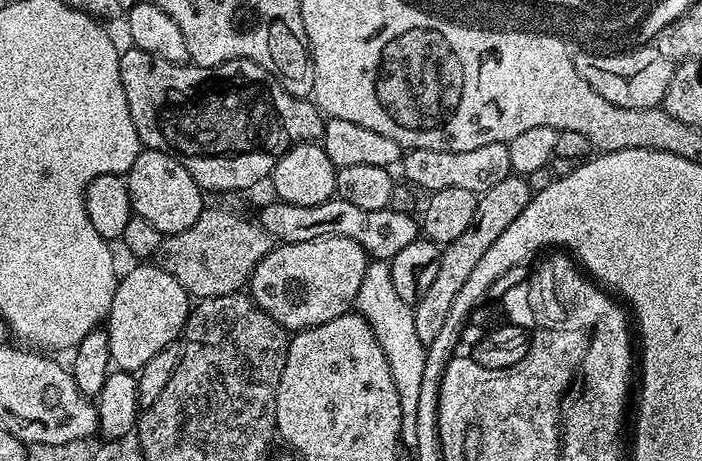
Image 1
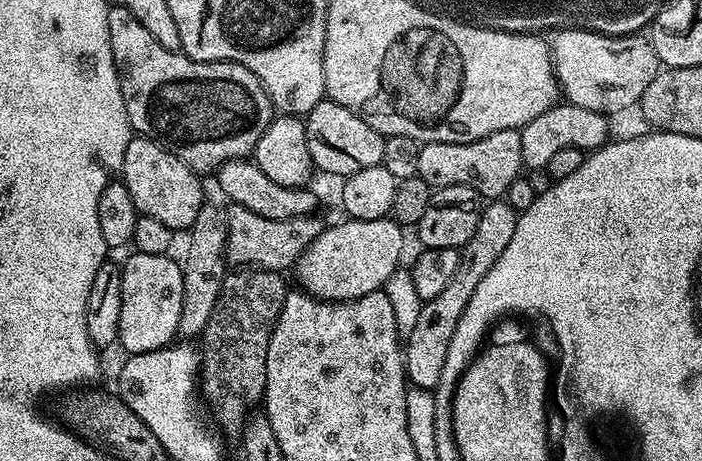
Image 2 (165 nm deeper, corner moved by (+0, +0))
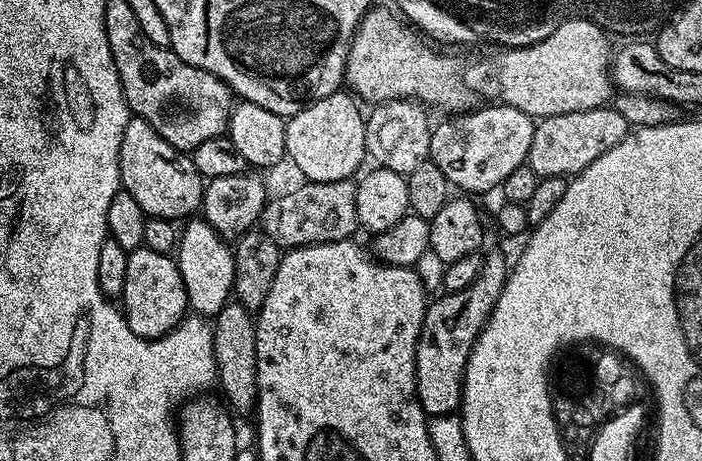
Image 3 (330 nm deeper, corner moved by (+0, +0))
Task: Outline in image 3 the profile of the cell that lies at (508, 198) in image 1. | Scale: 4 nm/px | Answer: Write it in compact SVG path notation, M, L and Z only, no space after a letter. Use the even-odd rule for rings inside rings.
M487 253L478 278L466 290L437 295L429 303L416 347L416 393L425 416L450 416L459 409L470 350L506 286L509 271L502 253Z

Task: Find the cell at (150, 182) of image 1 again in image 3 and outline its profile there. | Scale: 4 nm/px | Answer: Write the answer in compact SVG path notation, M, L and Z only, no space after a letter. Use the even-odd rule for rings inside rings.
M141 116L129 119L120 151L120 186L130 194L130 198L134 198L134 202L138 202L138 206L142 206L145 216L157 216L173 222L191 217L195 213L192 211L201 207L205 183L189 153L170 146L170 142L166 142L166 138L162 138L158 130L154 130L154 126Z

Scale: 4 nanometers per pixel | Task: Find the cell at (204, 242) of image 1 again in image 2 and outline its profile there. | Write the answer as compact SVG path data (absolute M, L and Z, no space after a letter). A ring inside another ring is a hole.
M232 204L226 212L228 218L228 241L226 242L226 260L229 265L243 266L244 268L261 268L271 272L283 273L284 268L291 269L300 256L311 246L314 238L324 231L325 221L319 220L319 215L295 216L285 220L262 218L262 214L254 214L254 210L246 210L242 206Z

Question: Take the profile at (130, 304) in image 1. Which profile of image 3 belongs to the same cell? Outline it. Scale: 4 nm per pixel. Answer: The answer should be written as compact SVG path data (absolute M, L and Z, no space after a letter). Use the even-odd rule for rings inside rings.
M143 246L128 253L122 311L130 330L134 330L138 338L157 340L178 327L189 306L182 274L172 256L158 254Z

